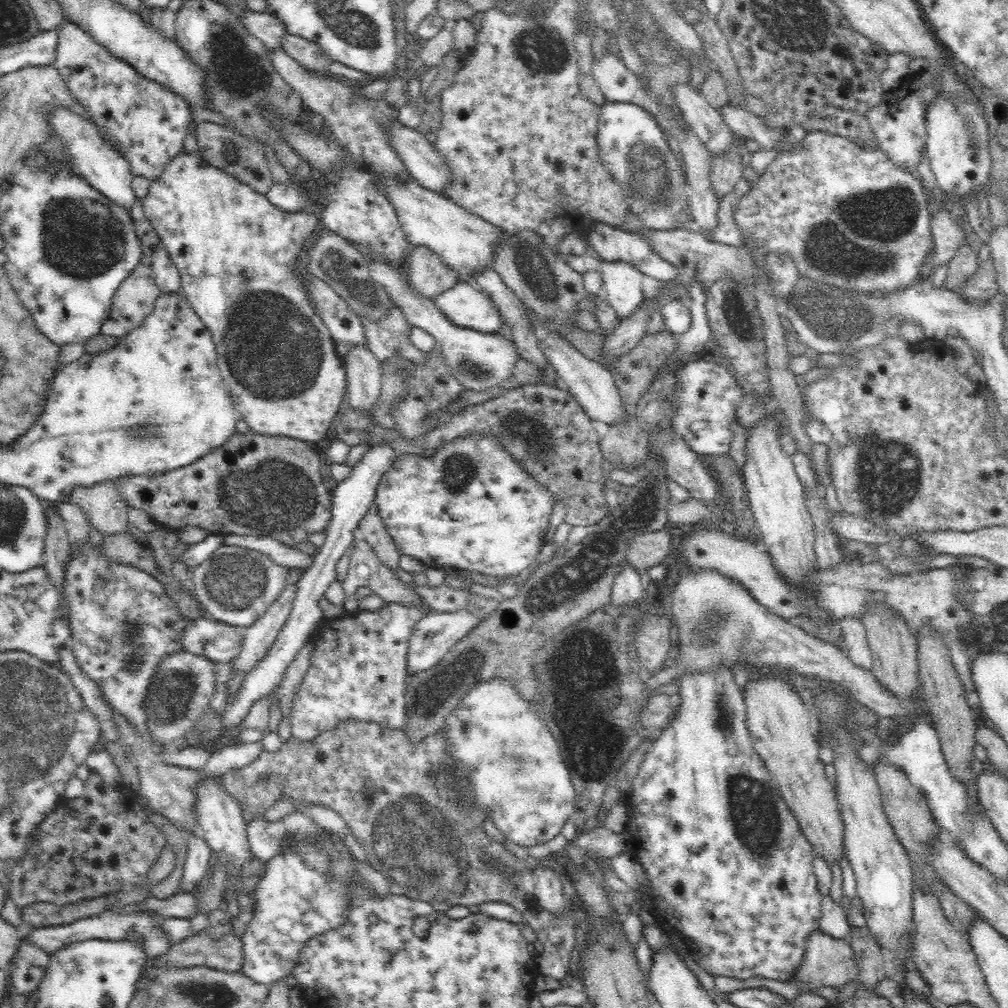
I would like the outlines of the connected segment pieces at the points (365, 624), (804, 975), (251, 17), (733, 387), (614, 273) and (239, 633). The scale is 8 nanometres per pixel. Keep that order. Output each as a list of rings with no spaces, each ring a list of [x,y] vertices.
[[[387,602],[375,611],[343,612],[337,619],[326,620],[337,641],[320,640],[320,631],[312,632],[312,664],[290,708],[291,736],[309,741],[351,718],[402,729],[406,724],[408,642],[412,629],[428,611],[426,605]]]
[[[818,929],[811,932],[805,940],[804,960],[790,976],[789,980],[792,982],[800,982],[806,986],[807,992],[814,992],[818,994],[820,988],[833,987],[839,989],[840,986],[850,984],[852,980],[858,976],[858,966],[855,960],[854,952],[852,951],[851,944],[846,939],[837,939],[832,935],[828,935]]]
[[[246,10],[241,18],[242,24],[252,36],[261,40],[268,49],[281,48],[282,37],[288,33],[285,24],[273,14]]]
[[[691,359],[684,362],[676,372],[676,381],[678,381],[678,390],[676,400],[672,402],[672,407],[676,411],[676,416],[672,418],[673,430],[680,435],[697,454],[719,454],[728,453],[730,442],[733,435],[730,431],[730,425],[737,422],[736,412],[743,402],[744,395],[741,393],[741,384],[738,384],[733,372],[724,363],[718,359],[706,362],[706,360]]]
[[[601,260],[602,294],[617,318],[626,318],[644,302],[642,278],[636,266],[626,261]]]
[[[206,612],[180,632],[180,643],[182,651],[206,657],[224,668],[242,650],[243,633],[243,629],[215,620]]]

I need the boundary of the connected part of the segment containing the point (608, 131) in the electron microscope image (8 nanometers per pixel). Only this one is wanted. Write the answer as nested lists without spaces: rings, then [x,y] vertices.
[[[605,101],[601,106],[600,118],[597,124],[596,143],[598,143],[599,148],[599,159],[601,163],[607,168],[607,171],[612,175],[613,180],[618,184],[622,184],[621,189],[624,191],[625,198],[629,202],[629,210],[632,213],[640,214],[642,216],[642,222],[648,229],[656,230],[672,230],[672,229],[686,229],[689,227],[694,227],[693,217],[691,216],[691,208],[689,207],[689,200],[686,198],[686,184],[687,180],[685,177],[685,166],[684,161],[681,157],[678,157],[680,151],[676,148],[672,142],[670,142],[665,135],[663,130],[659,127],[655,116],[648,112],[645,108],[638,106],[637,104],[627,103],[627,102],[614,102]]]

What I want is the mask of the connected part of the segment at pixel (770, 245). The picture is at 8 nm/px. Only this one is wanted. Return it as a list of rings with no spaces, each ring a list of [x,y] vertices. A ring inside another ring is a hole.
[[[815,130],[807,134],[799,147],[775,153],[774,159],[768,164],[768,168],[762,173],[758,182],[740,198],[734,217],[736,217],[736,223],[742,229],[744,242],[758,243],[758,247],[762,249],[764,254],[776,251],[780,255],[792,257],[798,267],[798,271],[800,271],[800,275],[818,283],[850,291],[860,291],[868,293],[868,295],[873,295],[874,293],[886,293],[888,295],[892,291],[900,291],[904,287],[910,286],[914,279],[920,278],[920,268],[922,268],[926,256],[934,250],[934,237],[932,236],[930,210],[928,210],[926,194],[927,192],[924,190],[924,185],[922,185],[920,178],[912,175],[908,168],[900,167],[900,165],[892,162],[892,159],[886,157],[886,153],[878,145],[864,147],[850,138]]]

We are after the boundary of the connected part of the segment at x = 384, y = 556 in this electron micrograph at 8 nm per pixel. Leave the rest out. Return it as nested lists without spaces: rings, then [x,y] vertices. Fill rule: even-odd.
[[[372,502],[368,507],[366,514],[359,522],[358,528],[362,531],[367,543],[372,547],[372,550],[378,555],[380,561],[393,571],[398,568],[398,560],[400,560],[400,552],[396,549],[394,539],[390,531],[386,529],[380,513],[378,513],[378,505]]]

